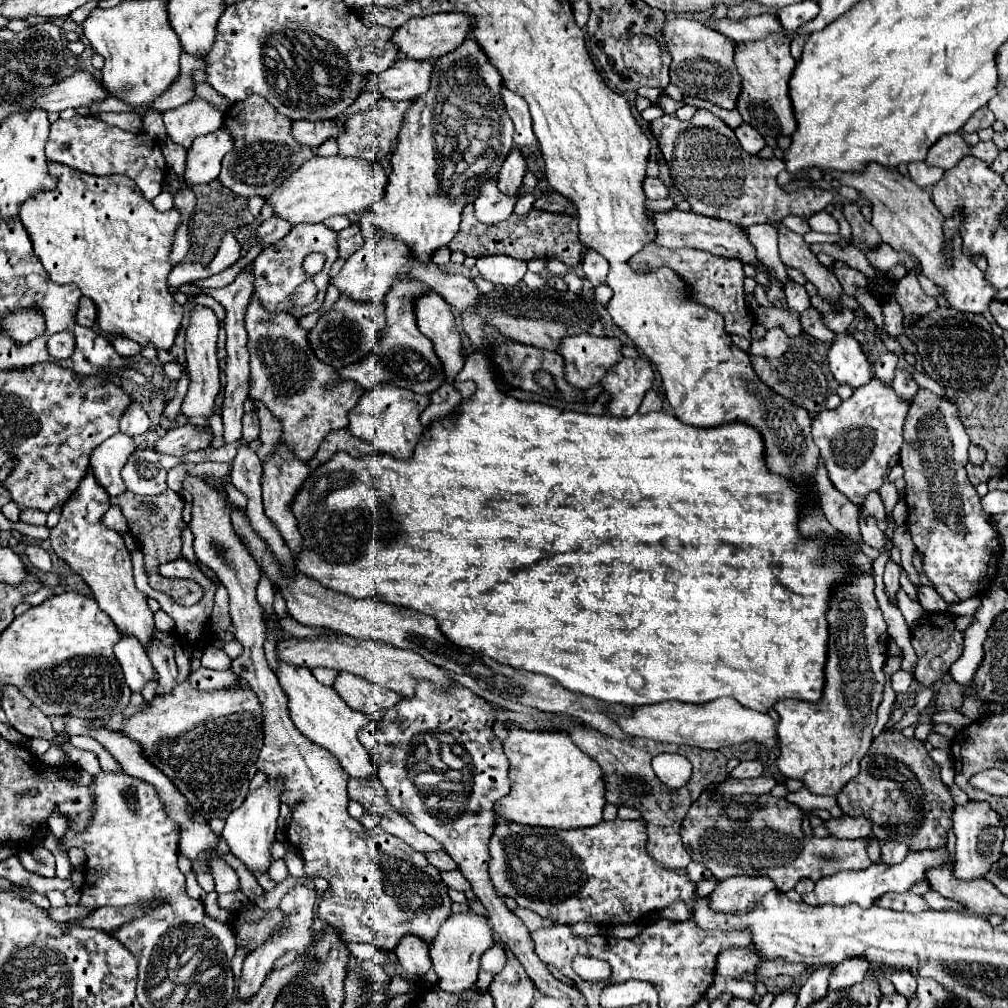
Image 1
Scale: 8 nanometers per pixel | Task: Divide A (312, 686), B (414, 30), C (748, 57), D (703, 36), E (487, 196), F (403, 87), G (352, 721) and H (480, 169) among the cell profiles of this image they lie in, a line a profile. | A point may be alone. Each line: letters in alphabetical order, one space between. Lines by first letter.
A G
B
C
D
E
F
H

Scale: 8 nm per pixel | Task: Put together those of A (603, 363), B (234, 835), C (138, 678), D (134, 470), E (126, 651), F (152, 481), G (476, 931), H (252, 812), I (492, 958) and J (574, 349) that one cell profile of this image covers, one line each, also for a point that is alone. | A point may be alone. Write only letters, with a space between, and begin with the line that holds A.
A J
B H
C E
D F
G
I

